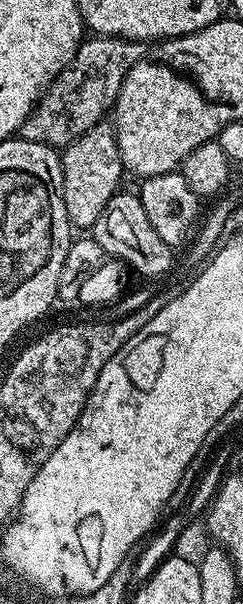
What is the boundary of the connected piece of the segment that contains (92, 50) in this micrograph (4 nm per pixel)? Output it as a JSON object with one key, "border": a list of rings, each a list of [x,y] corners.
{"border":[[[93,35],[89,40],[78,42],[77,50],[72,52],[68,65],[62,67],[61,72],[49,80],[44,91],[40,92],[36,107],[25,118],[25,124],[21,126],[20,138],[27,141],[42,143],[54,149],[64,149],[73,140],[78,139],[87,129],[91,129],[96,123],[102,122],[104,113],[112,108],[117,101],[117,94],[127,77],[129,70],[144,57],[147,50],[146,44],[134,43],[127,39],[116,39],[113,35]]]}

